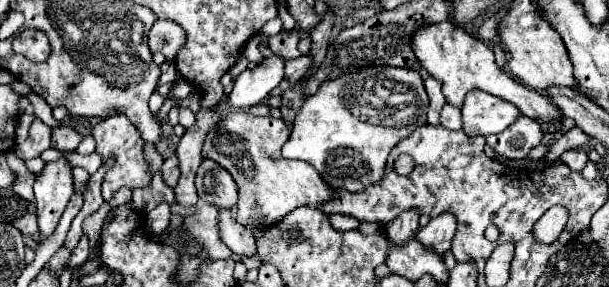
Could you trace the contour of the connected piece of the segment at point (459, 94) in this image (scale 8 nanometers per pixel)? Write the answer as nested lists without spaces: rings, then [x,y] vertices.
[[[442,21],[438,25],[422,27],[412,37],[412,49],[420,61],[420,65],[442,83],[442,93],[446,101],[458,109],[462,109],[462,101],[466,93],[480,89],[486,93],[506,93],[506,101],[516,105],[522,115],[528,115],[536,121],[558,121],[560,113],[558,109],[540,93],[534,93],[534,89],[526,89],[520,81],[514,81],[514,77],[496,65],[492,49],[482,43],[480,39],[468,35],[464,29],[454,27],[450,21]]]

